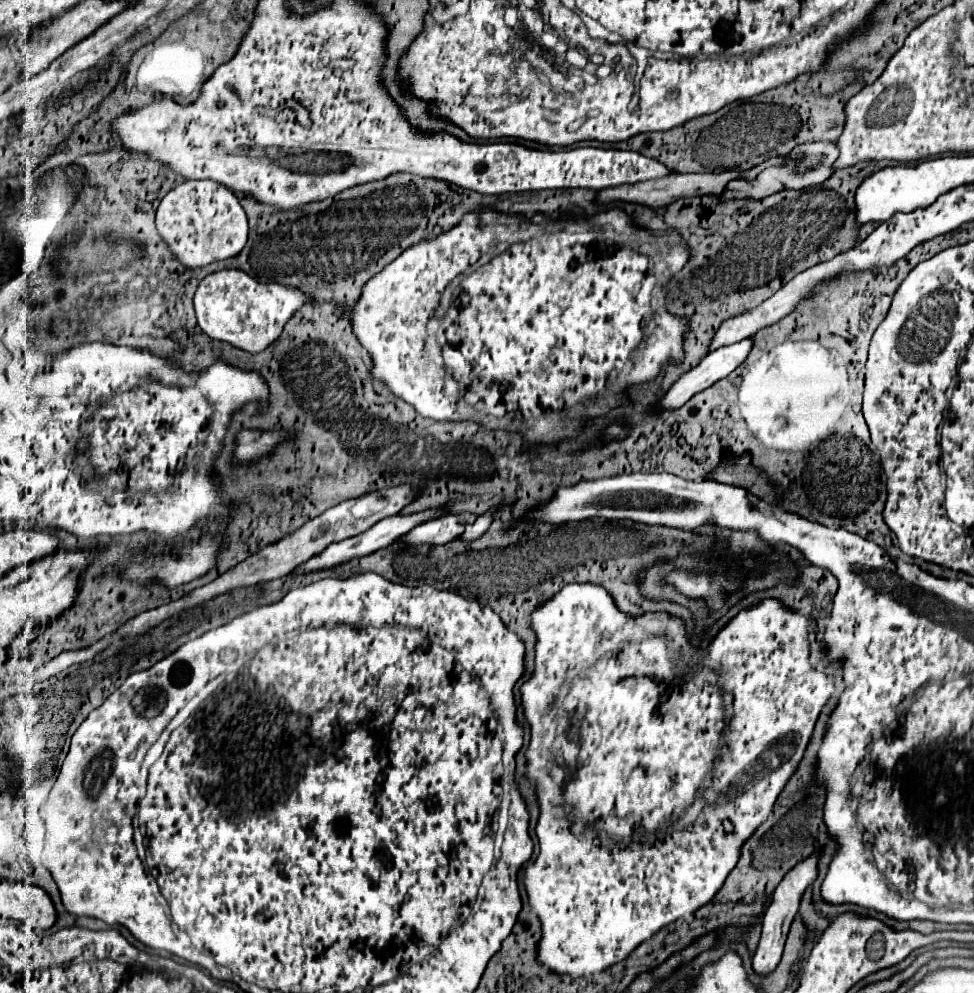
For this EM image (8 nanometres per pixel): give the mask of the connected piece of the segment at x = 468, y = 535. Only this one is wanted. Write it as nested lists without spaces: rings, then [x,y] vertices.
[[[484,513],[484,515],[480,515],[480,517],[476,519],[474,525],[466,527],[466,533],[462,535],[462,541],[474,541],[474,539],[482,537],[482,535],[488,531],[490,525],[492,525],[492,513]]]

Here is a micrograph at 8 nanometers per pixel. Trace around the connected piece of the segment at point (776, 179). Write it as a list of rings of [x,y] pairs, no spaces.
[[[812,141],[804,143],[800,147],[794,147],[786,155],[788,163],[780,167],[766,167],[756,179],[732,179],[728,183],[728,191],[720,193],[720,201],[736,201],[736,199],[764,199],[768,195],[774,195],[784,189],[804,189],[804,187],[814,187],[816,183],[824,183],[824,179],[830,179],[834,169],[832,161],[838,159],[838,147],[834,143],[826,141]]]

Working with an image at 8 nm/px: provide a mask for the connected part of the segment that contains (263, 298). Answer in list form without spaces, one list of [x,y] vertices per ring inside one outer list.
[[[224,269],[208,275],[200,281],[194,295],[194,307],[200,329],[216,339],[230,343],[248,353],[260,353],[270,343],[274,343],[286,321],[306,303],[306,297],[296,291],[276,283],[258,283],[250,275],[238,269]]]

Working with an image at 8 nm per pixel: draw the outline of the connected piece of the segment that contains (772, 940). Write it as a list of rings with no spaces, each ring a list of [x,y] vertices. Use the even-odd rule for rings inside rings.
[[[808,857],[802,863],[798,863],[792,871],[788,871],[788,875],[782,879],[782,883],[778,885],[778,889],[774,891],[772,903],[770,903],[766,915],[764,915],[764,921],[762,921],[762,937],[760,937],[760,943],[758,943],[756,953],[752,957],[754,971],[766,975],[766,973],[770,973],[778,965],[780,955],[782,955],[782,949],[784,949],[784,941],[786,941],[786,935],[788,935],[788,929],[790,929],[790,923],[794,921],[794,917],[798,913],[800,897],[802,897],[804,889],[816,879],[816,875],[818,875],[818,871],[816,871],[816,859],[814,857]]]

